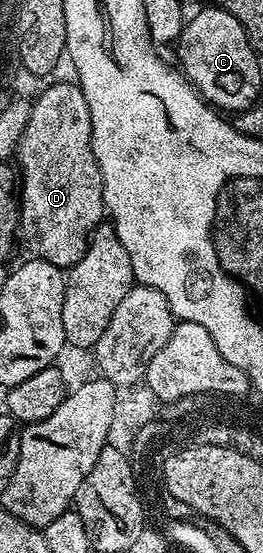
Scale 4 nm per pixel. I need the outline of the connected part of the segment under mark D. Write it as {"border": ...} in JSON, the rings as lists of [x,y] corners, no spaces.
{"border":[[[78,83],[71,84],[51,84],[39,97],[34,97],[29,114],[29,122],[25,126],[25,134],[21,138],[17,149],[18,171],[21,173],[21,195],[19,202],[19,226],[18,235],[27,243],[27,248],[32,257],[40,260],[47,260],[51,264],[57,265],[60,270],[70,269],[82,258],[87,249],[87,241],[91,238],[91,231],[104,219],[105,209],[103,207],[103,183],[99,173],[99,163],[95,161],[95,155],[91,149],[91,119],[89,118],[89,102],[85,102],[85,94],[80,90]]]}

